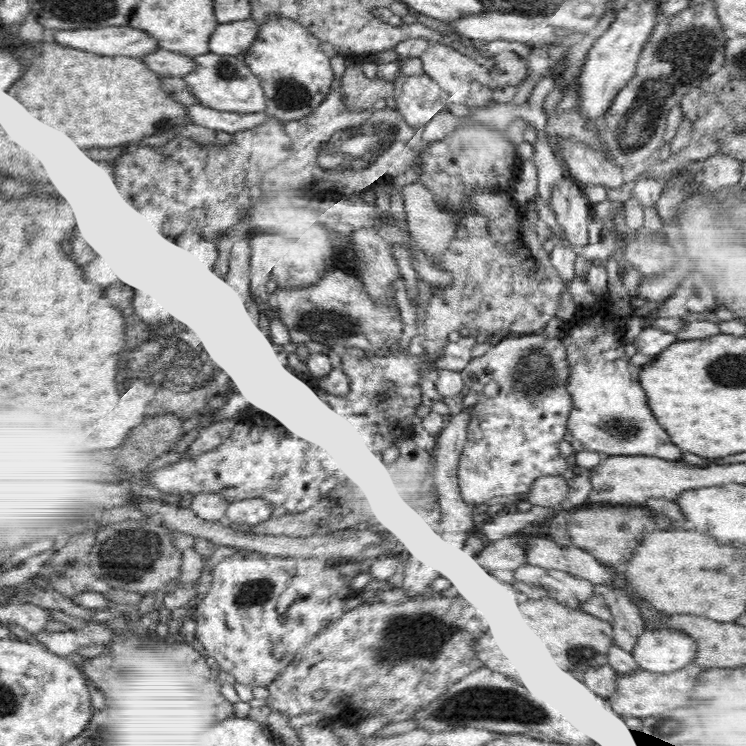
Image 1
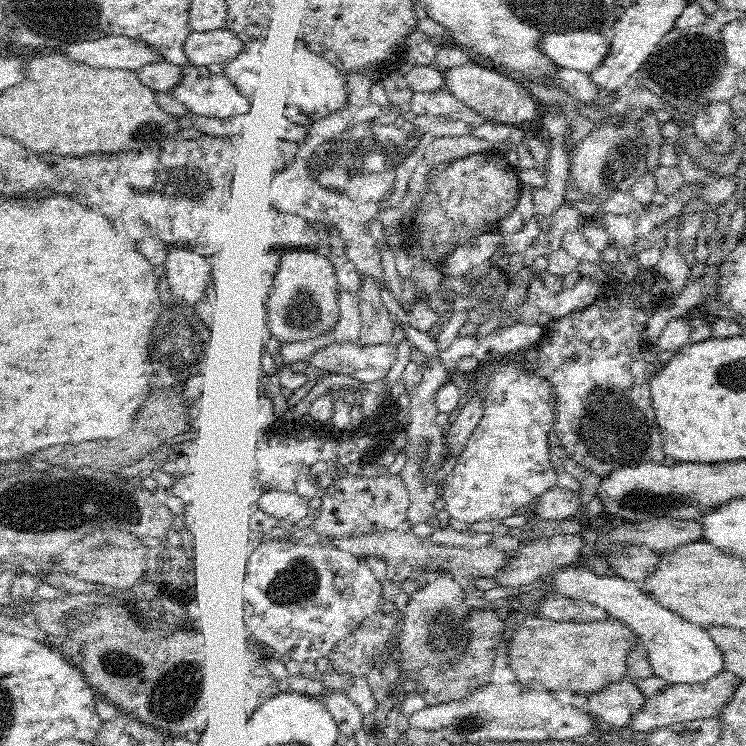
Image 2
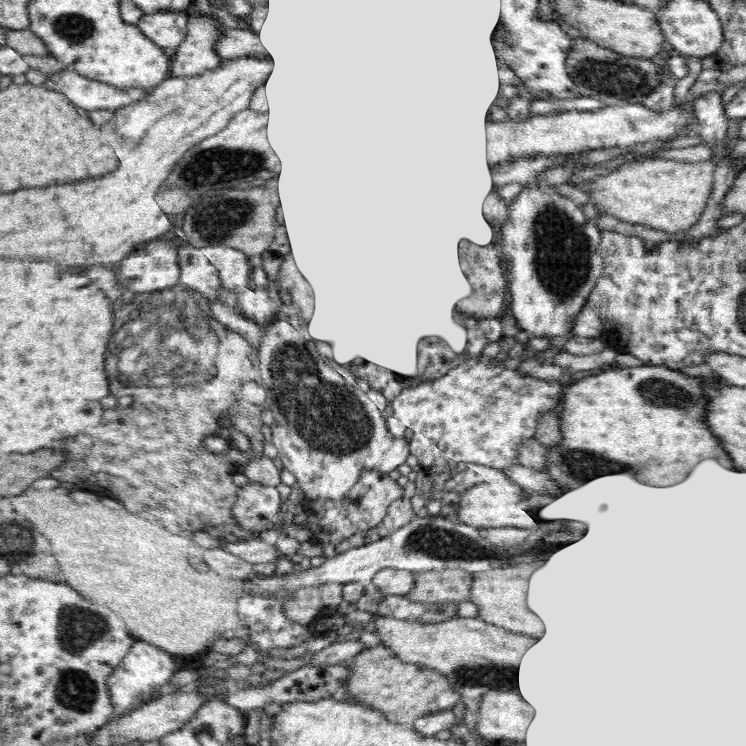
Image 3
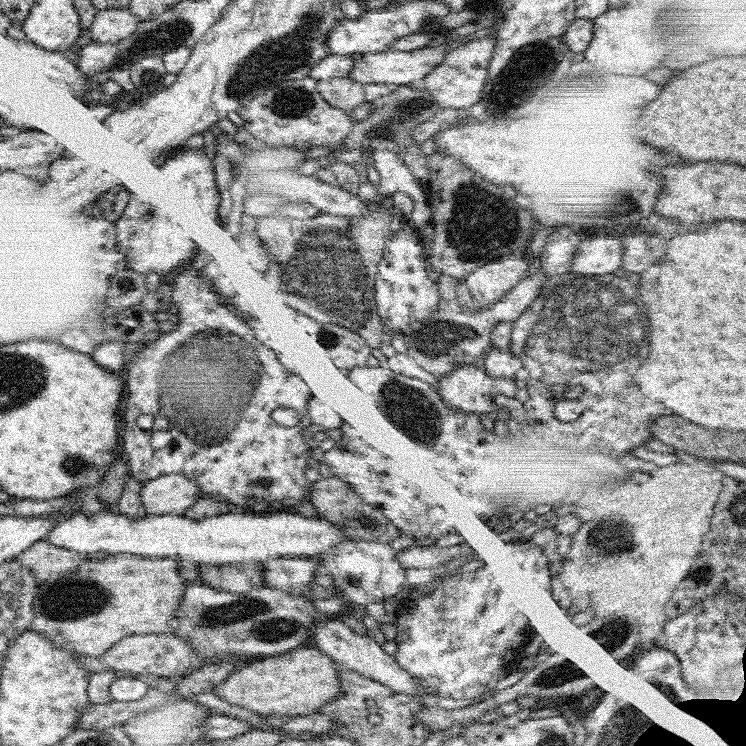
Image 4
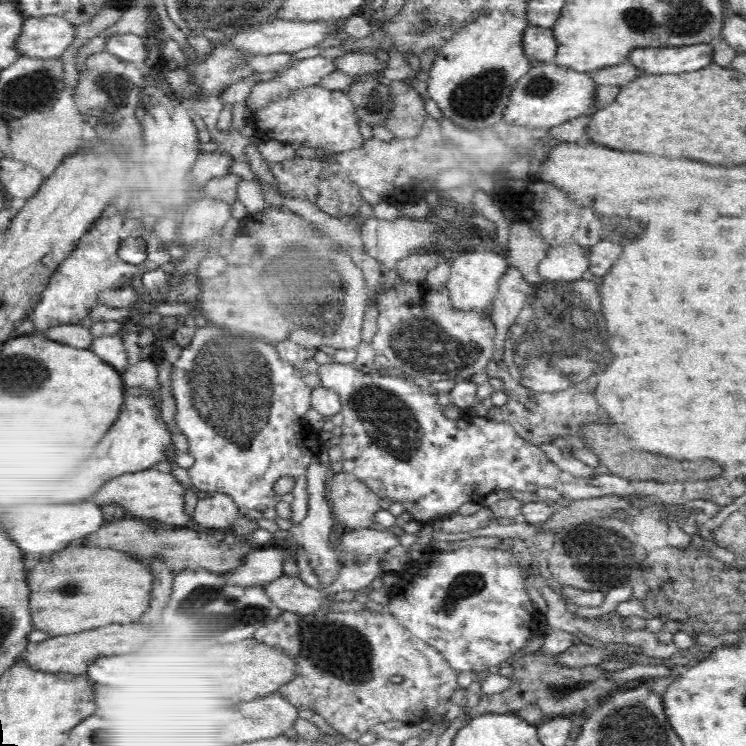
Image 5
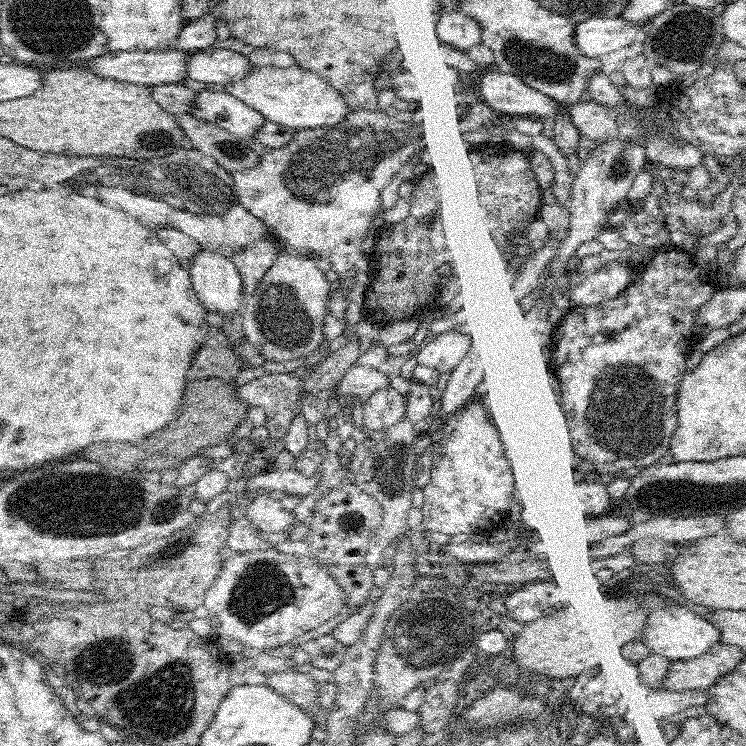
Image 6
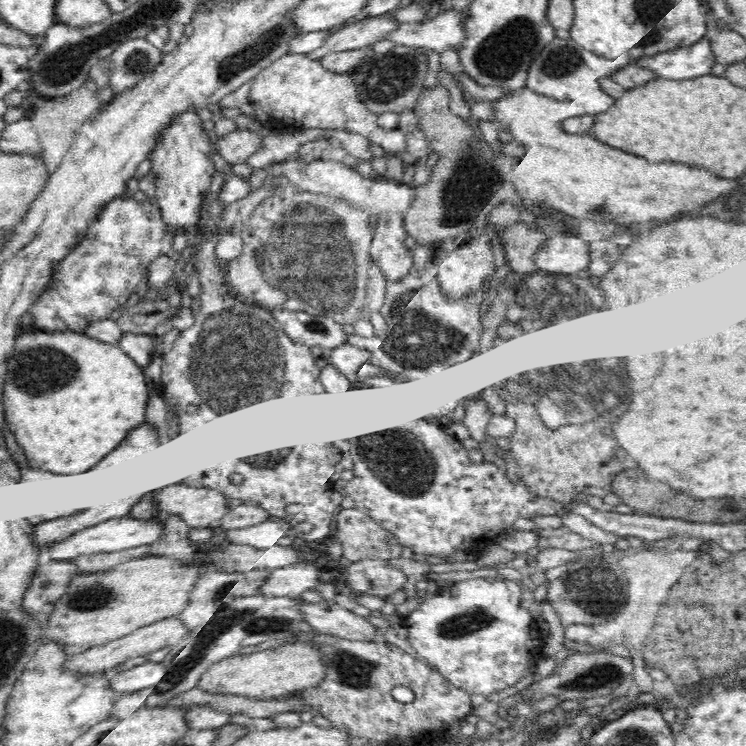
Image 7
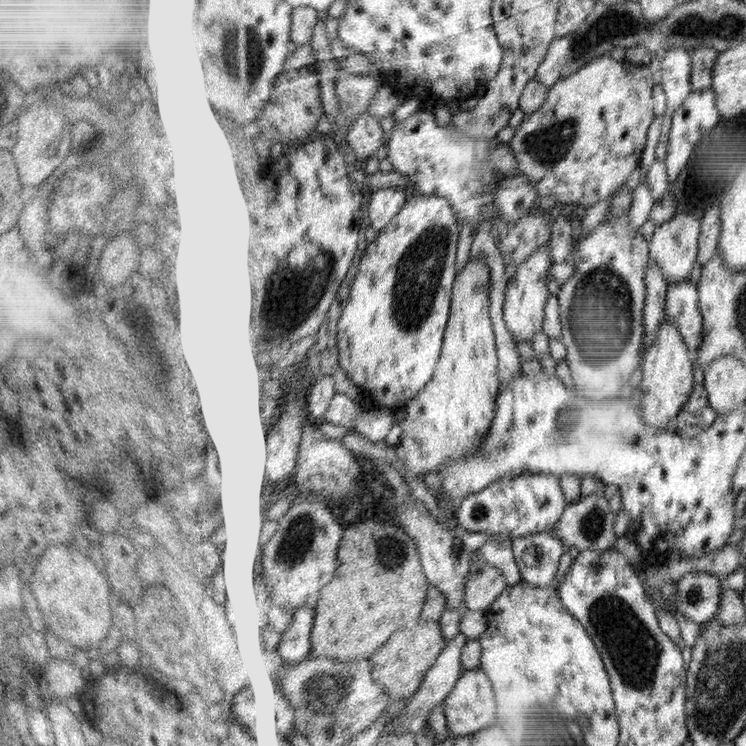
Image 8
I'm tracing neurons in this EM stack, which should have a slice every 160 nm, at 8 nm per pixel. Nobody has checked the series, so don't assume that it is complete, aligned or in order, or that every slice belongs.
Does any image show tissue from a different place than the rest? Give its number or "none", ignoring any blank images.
8

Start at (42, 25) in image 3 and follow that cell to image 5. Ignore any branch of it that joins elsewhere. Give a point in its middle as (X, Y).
(643, 0)

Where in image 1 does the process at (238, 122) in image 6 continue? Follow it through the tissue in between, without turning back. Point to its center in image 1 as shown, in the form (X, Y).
(224, 81)

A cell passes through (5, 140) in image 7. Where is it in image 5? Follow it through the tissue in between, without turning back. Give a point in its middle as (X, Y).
(20, 180)

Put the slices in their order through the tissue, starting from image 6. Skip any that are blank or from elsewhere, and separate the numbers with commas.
6, 2, 1, 5, 7, 4, 3

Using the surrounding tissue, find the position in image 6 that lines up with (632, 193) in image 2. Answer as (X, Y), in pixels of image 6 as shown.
(646, 177)

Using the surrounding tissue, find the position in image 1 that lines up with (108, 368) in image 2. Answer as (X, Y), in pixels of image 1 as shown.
(95, 400)

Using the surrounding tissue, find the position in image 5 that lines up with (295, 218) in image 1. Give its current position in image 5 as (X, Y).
(451, 235)

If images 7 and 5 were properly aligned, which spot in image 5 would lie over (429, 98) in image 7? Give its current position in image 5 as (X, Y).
(417, 133)

